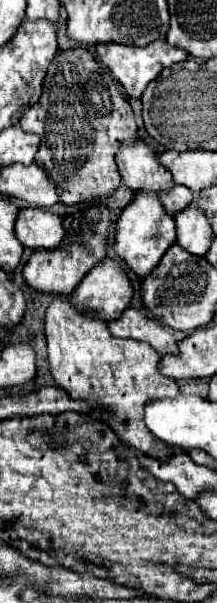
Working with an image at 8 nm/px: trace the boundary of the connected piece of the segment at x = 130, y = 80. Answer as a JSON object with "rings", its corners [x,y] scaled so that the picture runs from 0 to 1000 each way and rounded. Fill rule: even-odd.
{"rings":[[[714,66],[696,70],[677,80],[622,80],[622,76],[567,76],[567,73],[447,73],[447,93],[465,96],[465,103],[512,116],[521,129],[576,146],[576,153],[604,163],[650,163],[659,149],[677,146],[677,139],[696,133],[724,129],[724,123],[760,113],[788,109],[806,103],[843,103],[862,100],[862,86],[843,86],[843,80],[806,80],[779,76],[760,66]]]}

